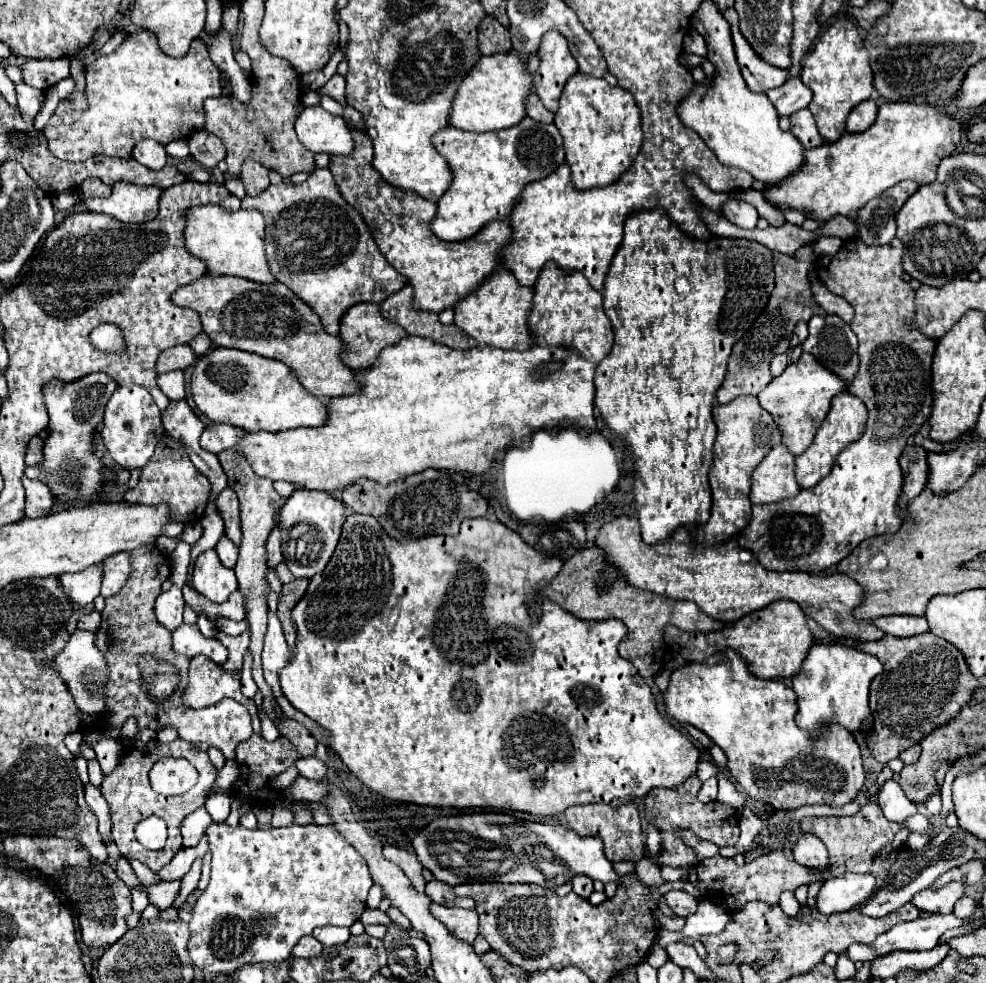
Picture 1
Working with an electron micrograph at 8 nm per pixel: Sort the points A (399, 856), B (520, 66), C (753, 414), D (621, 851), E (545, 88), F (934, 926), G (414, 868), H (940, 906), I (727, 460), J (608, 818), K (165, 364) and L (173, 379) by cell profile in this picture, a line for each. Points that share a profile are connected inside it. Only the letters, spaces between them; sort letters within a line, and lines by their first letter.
A G
B
C I
D J
E
F
H
K
L

